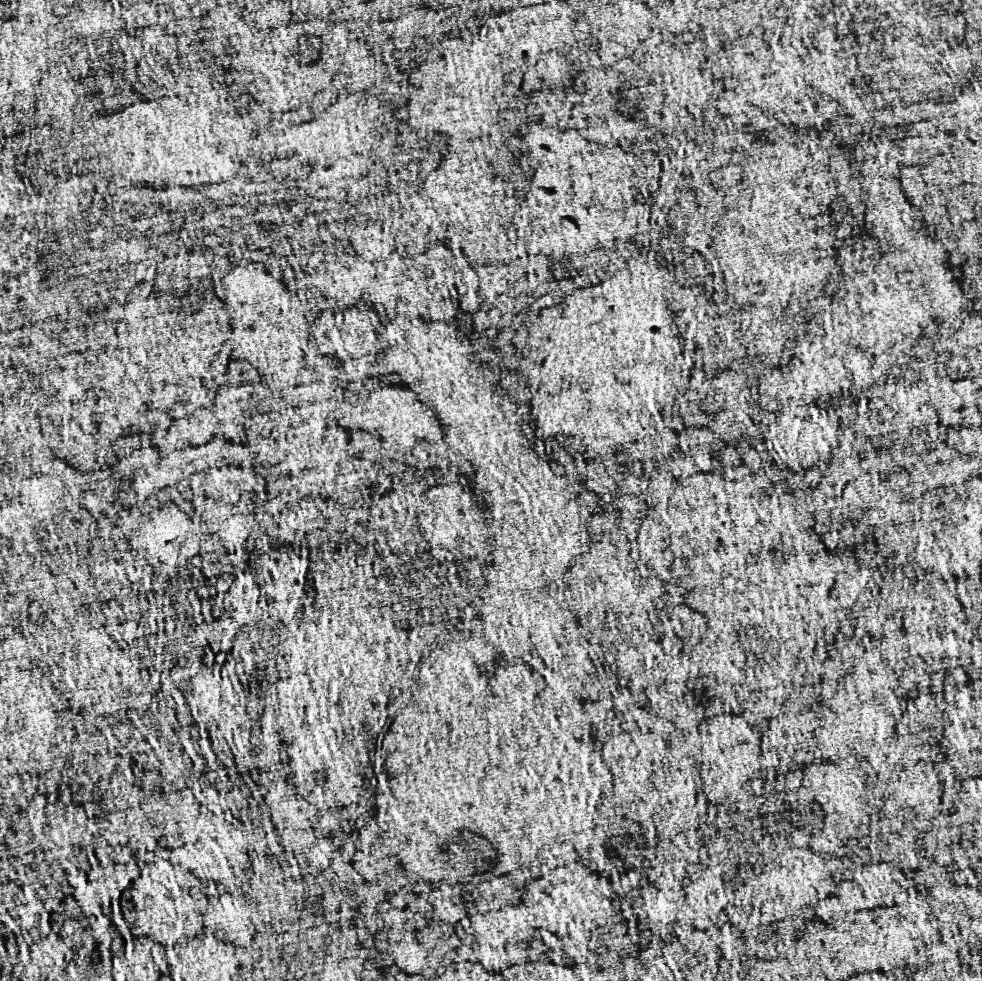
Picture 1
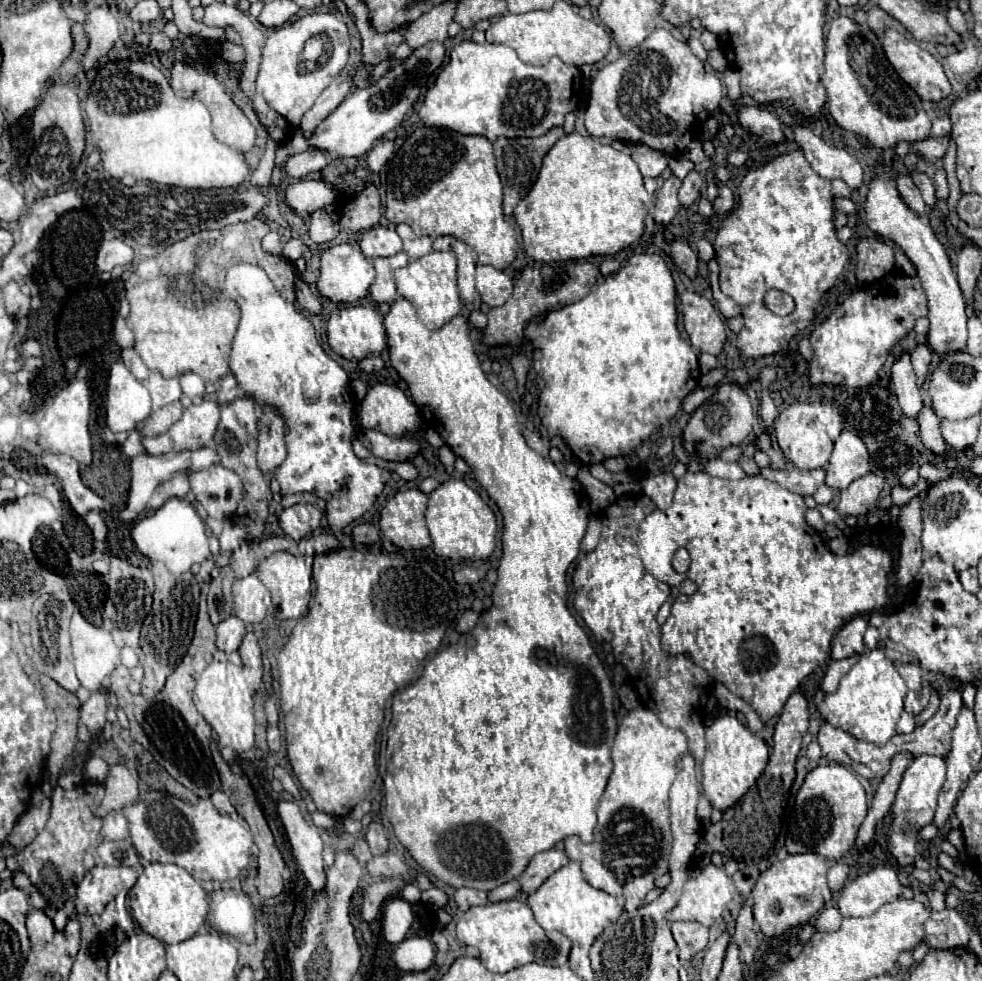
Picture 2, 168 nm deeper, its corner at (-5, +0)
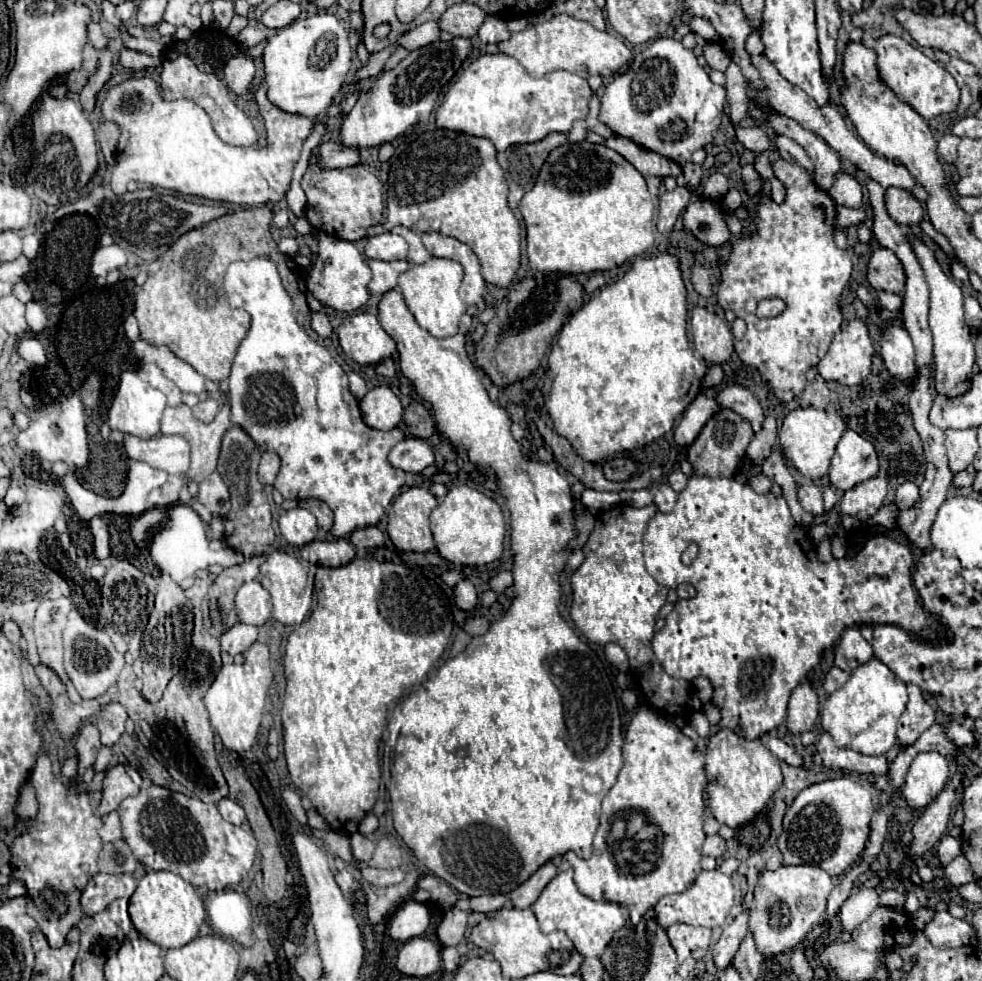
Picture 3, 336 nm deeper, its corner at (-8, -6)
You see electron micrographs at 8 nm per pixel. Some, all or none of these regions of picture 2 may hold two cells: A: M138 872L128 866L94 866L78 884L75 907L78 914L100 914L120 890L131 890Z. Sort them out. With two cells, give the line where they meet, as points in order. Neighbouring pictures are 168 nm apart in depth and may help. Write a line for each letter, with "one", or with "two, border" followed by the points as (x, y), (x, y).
A: one

